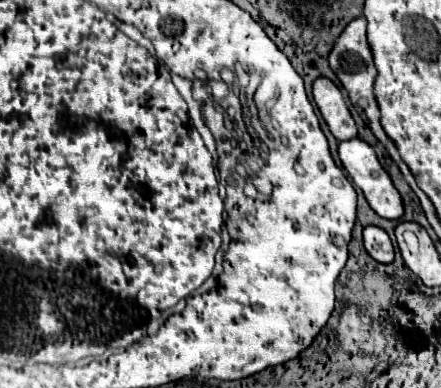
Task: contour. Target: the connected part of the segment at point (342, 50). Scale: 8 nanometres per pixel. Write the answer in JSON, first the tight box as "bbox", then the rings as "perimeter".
{"bbox":[330,18,400,160],"perimeter":[[[356,18],[354,22],[350,22],[346,26],[346,30],[342,32],[342,36],[336,40],[334,48],[332,48],[332,54],[330,54],[330,68],[338,74],[338,78],[342,80],[344,88],[348,90],[348,96],[352,100],[354,106],[360,106],[364,110],[364,116],[366,116],[366,122],[370,124],[372,132],[376,134],[376,138],[386,146],[388,154],[396,160],[400,160],[400,154],[398,154],[398,148],[396,144],[390,140],[390,136],[384,132],[382,124],[380,124],[380,106],[376,102],[376,96],[374,96],[374,80],[378,76],[378,70],[376,70],[376,64],[374,64],[374,56],[372,56],[372,48],[368,44],[368,38],[366,38],[366,18]]]}

